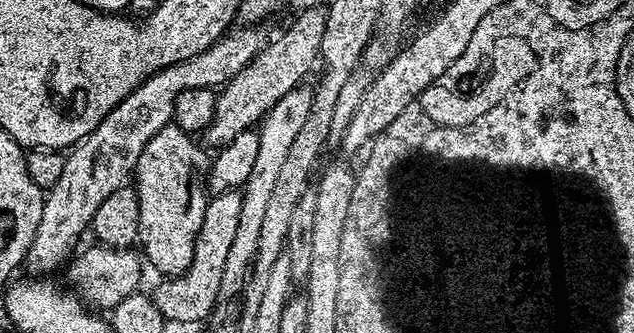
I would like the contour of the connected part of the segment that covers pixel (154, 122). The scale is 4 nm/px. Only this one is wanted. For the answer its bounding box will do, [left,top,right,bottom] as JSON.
[25,30,268,277]

